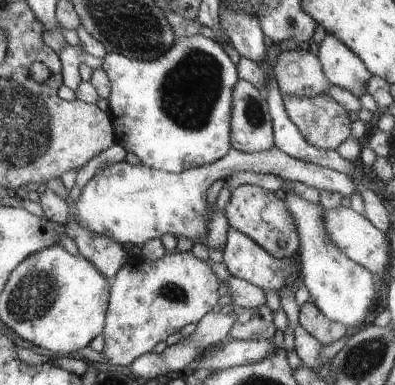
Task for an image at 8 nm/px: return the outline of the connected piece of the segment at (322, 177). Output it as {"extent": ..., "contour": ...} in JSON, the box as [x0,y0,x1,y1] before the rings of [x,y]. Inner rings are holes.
{"extent":[71,147,356,247],"contour":[[[277,147],[260,153],[244,153],[235,149],[229,152],[217,162],[203,165],[202,167],[192,168],[182,173],[168,173],[159,169],[149,168],[146,165],[131,166],[125,160],[117,164],[110,164],[106,168],[98,168],[92,180],[81,189],[78,201],[73,201],[77,211],[76,217],[71,217],[81,224],[85,232],[95,233],[106,238],[112,238],[112,241],[122,244],[124,247],[128,244],[142,247],[150,240],[160,239],[160,236],[185,236],[194,243],[198,239],[205,237],[207,232],[206,209],[209,207],[207,202],[208,191],[216,182],[228,179],[231,175],[244,172],[272,174],[276,177],[288,180],[290,182],[298,181],[315,187],[316,189],[338,192],[342,197],[352,197],[356,194],[356,183],[352,178],[340,172],[317,166],[313,163],[306,163],[296,158],[286,155]]]}

